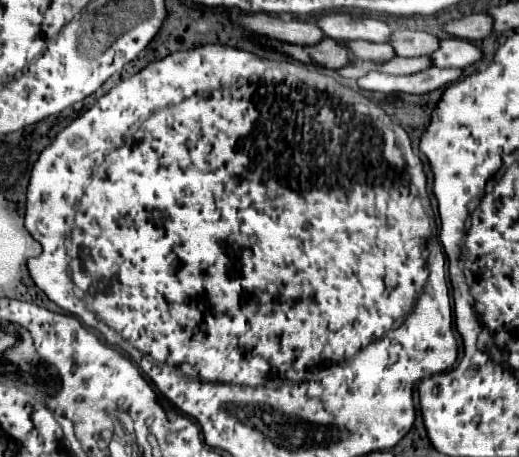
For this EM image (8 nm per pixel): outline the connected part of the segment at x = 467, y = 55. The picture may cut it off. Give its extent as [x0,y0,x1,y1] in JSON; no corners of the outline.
[429,39,481,69]

